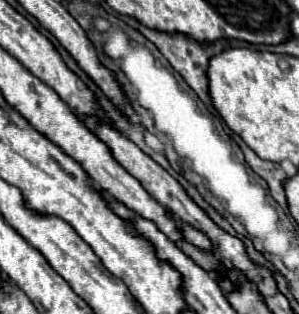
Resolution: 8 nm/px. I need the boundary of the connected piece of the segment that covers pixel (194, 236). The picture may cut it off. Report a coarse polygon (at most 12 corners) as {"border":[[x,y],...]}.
{"border":[[181,223],[177,225],[185,231],[189,243],[205,247],[205,251],[213,251],[213,245],[201,231],[193,231],[193,227]]}

